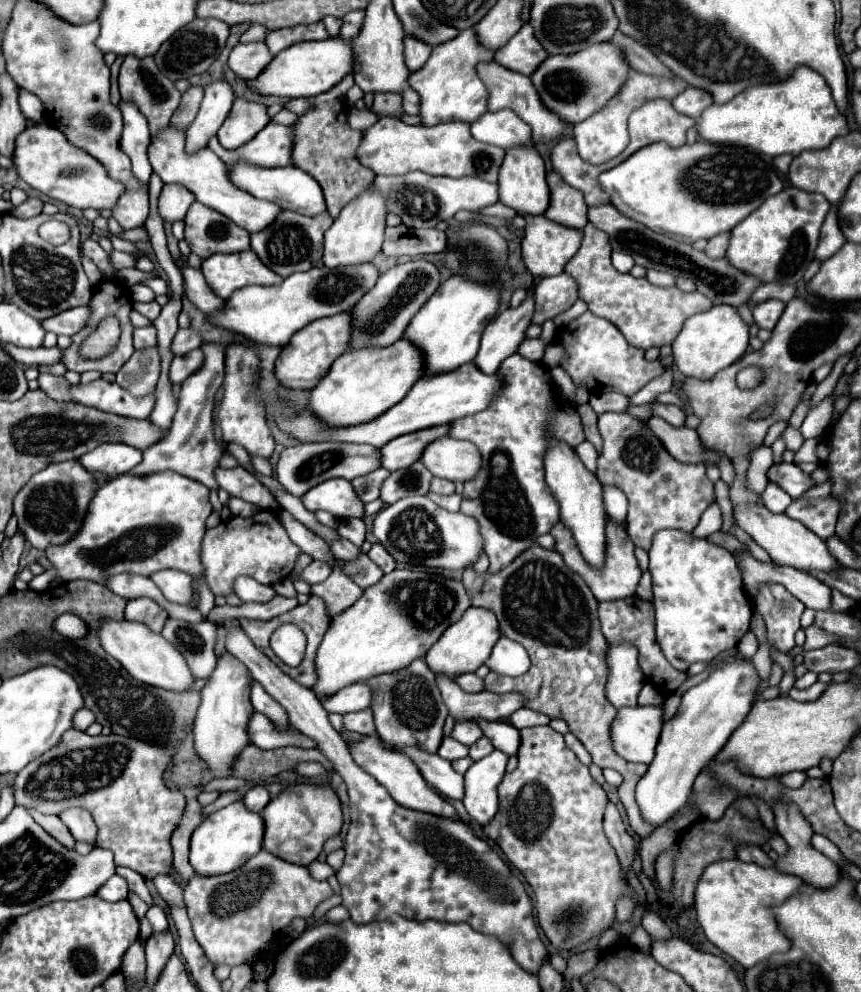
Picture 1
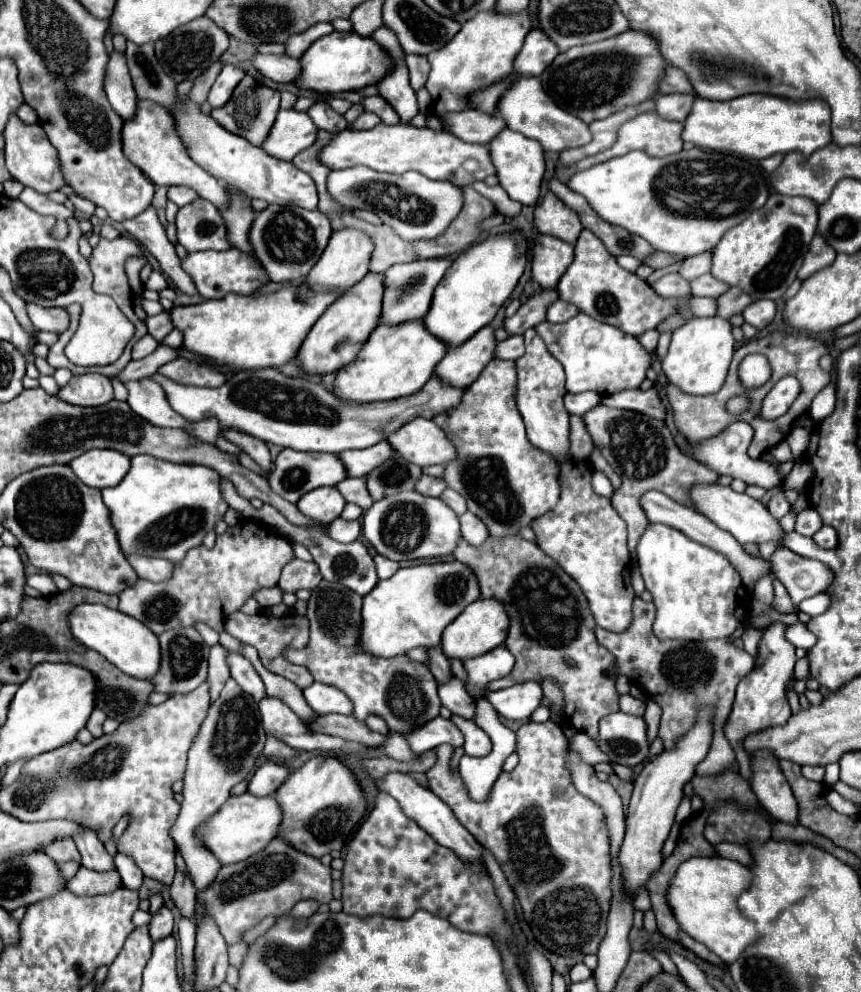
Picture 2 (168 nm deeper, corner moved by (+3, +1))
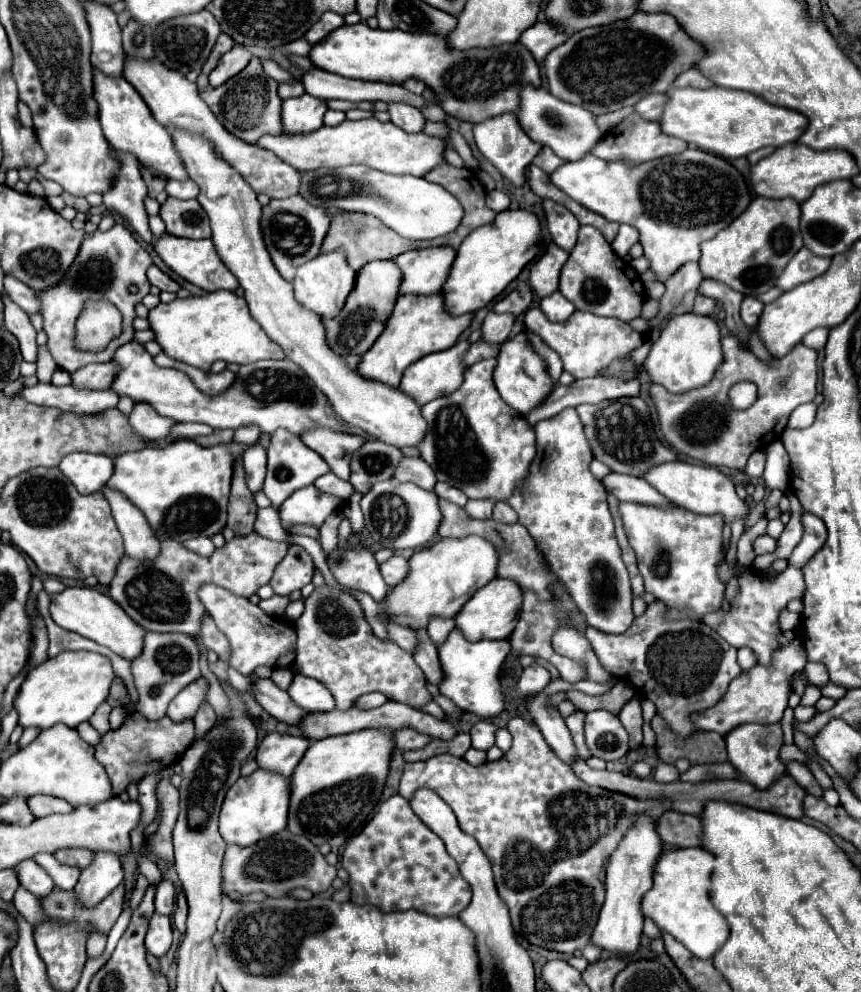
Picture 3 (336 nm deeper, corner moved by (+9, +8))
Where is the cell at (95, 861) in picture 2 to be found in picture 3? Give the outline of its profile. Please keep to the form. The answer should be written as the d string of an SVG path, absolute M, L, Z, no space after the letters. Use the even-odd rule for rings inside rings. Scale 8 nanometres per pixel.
M101 852L93 864L81 872L75 886L75 898L83 908L95 908L105 896L109 896L123 882L123 868L117 856Z

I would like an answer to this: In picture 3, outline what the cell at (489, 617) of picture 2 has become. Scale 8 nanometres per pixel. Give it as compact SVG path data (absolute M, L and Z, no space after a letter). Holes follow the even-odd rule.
M493 578L487 586L479 588L477 594L465 604L465 608L455 616L455 624L469 640L501 640L509 638L517 624L517 616L521 610L521 588L515 580Z

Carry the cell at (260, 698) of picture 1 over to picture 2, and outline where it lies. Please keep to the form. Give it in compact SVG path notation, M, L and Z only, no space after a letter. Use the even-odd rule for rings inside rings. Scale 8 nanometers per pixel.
M229 653L229 669L231 669L231 677L259 703L263 697L267 697L265 693L265 685L259 677L259 673L253 669L253 665L241 657L239 653Z

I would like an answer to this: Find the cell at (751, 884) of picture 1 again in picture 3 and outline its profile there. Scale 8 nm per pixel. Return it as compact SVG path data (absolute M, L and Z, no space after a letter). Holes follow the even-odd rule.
M665 848L653 868L653 888L641 898L643 918L651 918L661 932L673 936L697 958L715 954L729 936L727 920L715 912L705 892L713 864L715 858L701 848Z

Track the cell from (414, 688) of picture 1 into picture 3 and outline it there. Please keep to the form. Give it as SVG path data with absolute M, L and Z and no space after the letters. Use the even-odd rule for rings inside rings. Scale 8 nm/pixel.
M315 588L305 600L305 612L295 622L297 656L295 664L303 676L319 680L335 698L339 710L347 710L355 700L369 692L381 692L389 700L423 706L431 700L425 688L425 676L413 656L393 642L381 640L371 632L361 606L349 594L329 588Z

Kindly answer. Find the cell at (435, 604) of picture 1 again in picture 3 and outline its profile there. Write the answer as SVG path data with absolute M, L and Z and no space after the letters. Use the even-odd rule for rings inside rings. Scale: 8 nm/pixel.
M483 536L441 538L411 556L407 578L389 590L381 606L387 608L387 614L395 622L409 628L425 628L431 616L455 618L463 604L497 576L497 560L499 552Z

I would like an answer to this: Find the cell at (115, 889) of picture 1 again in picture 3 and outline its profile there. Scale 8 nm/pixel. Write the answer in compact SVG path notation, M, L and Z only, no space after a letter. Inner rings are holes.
M39 854L39 856L33 856L33 860L41 868L47 870L47 874L53 878L53 882L59 890L73 890L75 888L77 880L79 880L79 874L81 874L77 868L59 864L53 854Z

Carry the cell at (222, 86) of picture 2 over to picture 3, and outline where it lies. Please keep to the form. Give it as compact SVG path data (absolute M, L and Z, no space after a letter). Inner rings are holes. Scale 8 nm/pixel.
M235 44L227 54L221 56L219 64L217 64L215 70L209 74L209 84L211 84L211 86L221 86L225 80L229 80L229 78L233 78L237 72L241 72L241 70L249 64L251 58L253 58L253 54L251 54L247 48Z

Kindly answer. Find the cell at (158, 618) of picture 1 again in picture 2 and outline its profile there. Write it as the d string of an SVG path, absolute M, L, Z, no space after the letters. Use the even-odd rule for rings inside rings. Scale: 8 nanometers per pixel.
M239 519L237 525L217 535L213 549L205 545L191 549L187 557L175 565L175 579L165 583L139 579L133 587L125 589L119 595L119 611L139 619L155 635L167 629L195 625L197 621L221 631L225 617L235 613L253 591L277 585L281 569L293 559L293 547L283 535L273 533L271 527L257 519Z

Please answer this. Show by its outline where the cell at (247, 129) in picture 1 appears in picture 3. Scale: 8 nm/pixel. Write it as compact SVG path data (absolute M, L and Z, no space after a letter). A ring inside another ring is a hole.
M253 58L245 70L229 78L225 84L217 88L211 88L207 84L205 88L199 88L199 96L207 102L207 106L211 108L215 118L223 124L223 128L233 136L241 138L243 142L255 144L263 134L283 132L283 122L281 122L283 100L277 96L277 82L263 72L259 58Z

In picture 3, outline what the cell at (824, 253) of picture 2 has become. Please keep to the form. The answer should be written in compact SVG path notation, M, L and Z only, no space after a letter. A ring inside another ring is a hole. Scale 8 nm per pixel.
M801 248L789 260L787 268L783 270L783 274L775 280L775 286L781 288L783 292L789 292L791 288L821 276L829 268L829 264L831 264L831 260L819 258L819 256L811 256L811 252L807 252L807 248Z

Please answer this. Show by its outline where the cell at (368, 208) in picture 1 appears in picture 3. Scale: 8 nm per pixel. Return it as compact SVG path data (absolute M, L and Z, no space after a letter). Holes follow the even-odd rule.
M329 252L329 254L319 254L315 260L299 266L297 276L293 280L295 300L303 308L315 312L321 318L335 318L343 310L345 300L355 284L355 272L351 268L347 268L345 262L347 260L345 260L343 252Z

